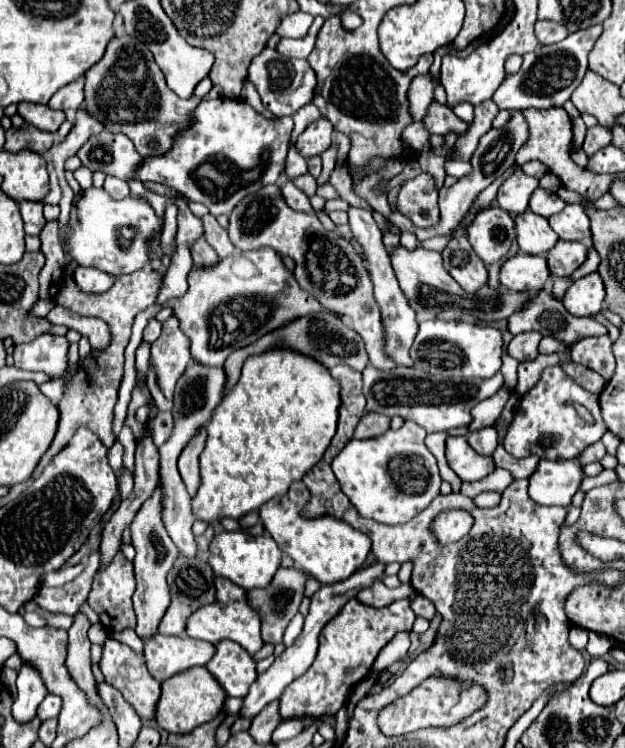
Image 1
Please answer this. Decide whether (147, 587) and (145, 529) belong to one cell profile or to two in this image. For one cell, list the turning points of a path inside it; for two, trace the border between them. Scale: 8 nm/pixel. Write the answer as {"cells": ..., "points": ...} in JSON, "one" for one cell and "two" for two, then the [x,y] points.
{"cells":"one","points":[[150,558]]}

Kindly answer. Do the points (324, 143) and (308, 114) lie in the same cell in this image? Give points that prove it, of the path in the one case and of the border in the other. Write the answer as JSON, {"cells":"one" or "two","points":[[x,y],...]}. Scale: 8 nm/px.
{"cells":"two","points":[[294,144],[295,141],[297,141],[297,137],[302,132],[304,132],[304,130],[310,124],[312,124],[312,122],[319,120],[321,117]]}

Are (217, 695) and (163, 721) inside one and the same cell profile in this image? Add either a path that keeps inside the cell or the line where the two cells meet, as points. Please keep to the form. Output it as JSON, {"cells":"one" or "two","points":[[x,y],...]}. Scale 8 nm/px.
{"cells":"one","points":[[207,690]]}

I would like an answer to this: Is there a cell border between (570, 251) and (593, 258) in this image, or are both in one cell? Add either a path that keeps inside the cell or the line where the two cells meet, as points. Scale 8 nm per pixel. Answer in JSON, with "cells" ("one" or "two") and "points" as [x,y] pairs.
{"cells":"two","points":[[570,277],[572,275],[572,272],[574,272],[574,270],[577,270],[586,261],[588,251]]}

